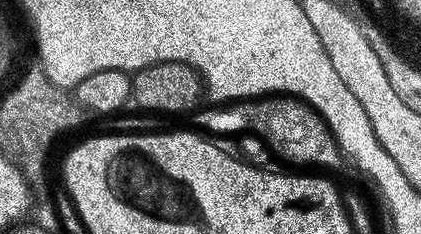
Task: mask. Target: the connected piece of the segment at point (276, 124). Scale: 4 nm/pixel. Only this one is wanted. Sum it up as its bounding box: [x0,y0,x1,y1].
[193,93,344,169]

